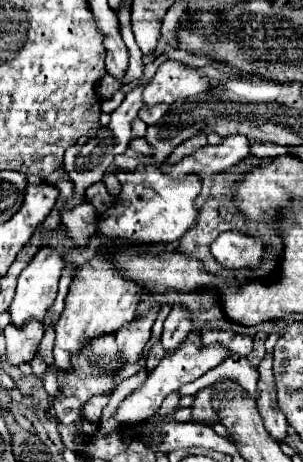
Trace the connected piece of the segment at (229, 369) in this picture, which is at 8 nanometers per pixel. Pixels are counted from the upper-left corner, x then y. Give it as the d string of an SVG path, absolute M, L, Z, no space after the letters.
M230 355L230 359L226 359L222 365L218 365L216 369L206 372L202 377L196 379L192 383L183 385L178 392L182 396L195 395L201 389L213 385L218 381L224 379L234 379L238 381L240 385L244 385L244 389L256 397L258 389L256 389L256 383L258 383L258 371L256 367L242 355Z

